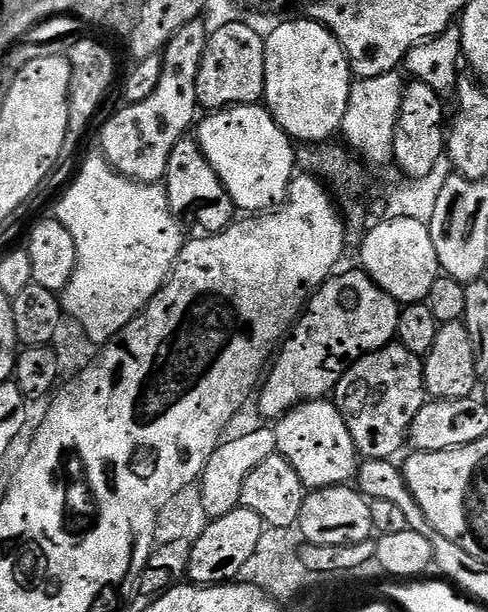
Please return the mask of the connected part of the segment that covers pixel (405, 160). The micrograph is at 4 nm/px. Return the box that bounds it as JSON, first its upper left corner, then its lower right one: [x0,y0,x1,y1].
[393,80,447,181]

